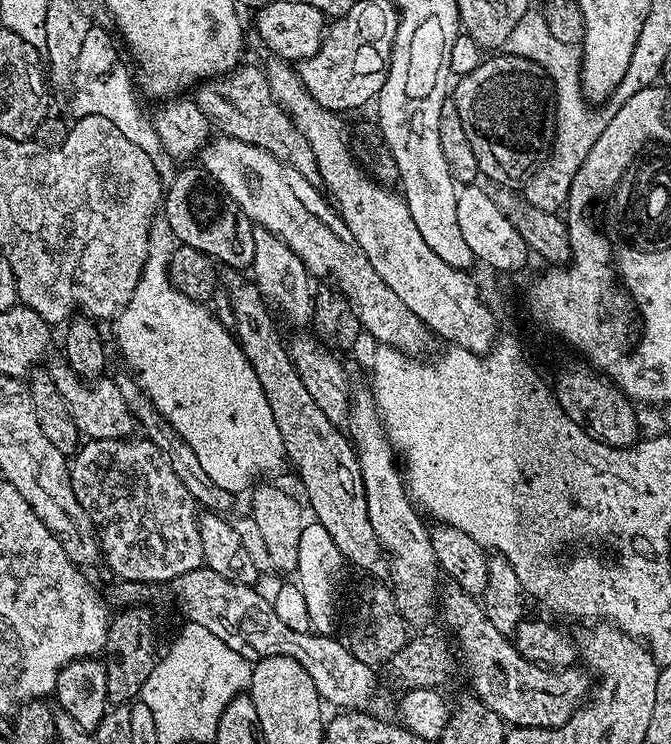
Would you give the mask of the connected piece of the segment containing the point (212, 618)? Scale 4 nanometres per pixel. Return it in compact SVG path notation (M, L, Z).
M203 566L190 570L171 580L172 596L190 624L206 626L214 638L222 638L234 654L242 654L249 662L257 662L268 656L285 655L296 659L313 679L314 686L325 705L333 704L336 710L365 712L380 720L389 719L394 712L394 696L380 685L373 665L358 662L347 643L336 641L335 635L322 636L311 631L290 630L274 610L271 599L263 596L251 584L236 584L230 578L222 578L214 570Z

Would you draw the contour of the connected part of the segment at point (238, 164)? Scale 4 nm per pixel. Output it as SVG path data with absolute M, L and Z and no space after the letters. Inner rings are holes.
M217 135L209 139L208 143L200 149L198 160L204 171L211 174L219 188L250 217L255 225L266 228L278 238L282 238L282 242L286 242L286 246L290 246L290 250L298 254L298 258L308 267L313 277L329 276L333 280L329 281L350 302L361 329L367 335L369 332L377 340L375 342L377 345L396 348L405 356L413 358L425 355L424 351L431 346L432 340L434 341L433 333L428 331L427 326L418 318L418 314L414 314L414 310L410 310L402 302L402 298L398 298L398 294L394 294L394 290L390 290L390 286L386 286L386 282L378 278L378 270L374 270L366 254L362 254L362 246L354 242L354 234L350 234L340 213L329 203L325 193L313 181L302 178L302 174L298 174L294 166L286 166L286 162L274 158L274 154L266 154L266 150L258 146L238 142L229 136Z

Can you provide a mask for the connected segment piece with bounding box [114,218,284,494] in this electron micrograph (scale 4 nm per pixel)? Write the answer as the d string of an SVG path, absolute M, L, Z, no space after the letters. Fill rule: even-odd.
M153 219L152 229L148 232L148 257L142 278L138 286L134 286L130 302L126 302L124 309L114 317L116 344L125 362L133 368L131 371L140 387L170 422L172 429L185 440L190 450L194 450L198 463L209 478L222 486L222 490L247 493L257 479L254 470L256 459L259 456L279 457L283 453L282 434L278 434L274 414L261 410L262 400L257 395L260 390L258 374L254 374L240 343L226 327L225 321L223 324L201 301L186 298L186 294L174 290L168 277L168 257L164 248L164 240L172 239L167 220Z

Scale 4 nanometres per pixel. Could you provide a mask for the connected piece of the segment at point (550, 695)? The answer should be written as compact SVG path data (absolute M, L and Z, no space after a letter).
M460 589L446 600L444 624L454 633L458 656L470 676L471 693L515 727L560 728L583 705L592 690L585 670L549 668L523 657L515 643L486 618L481 601Z

